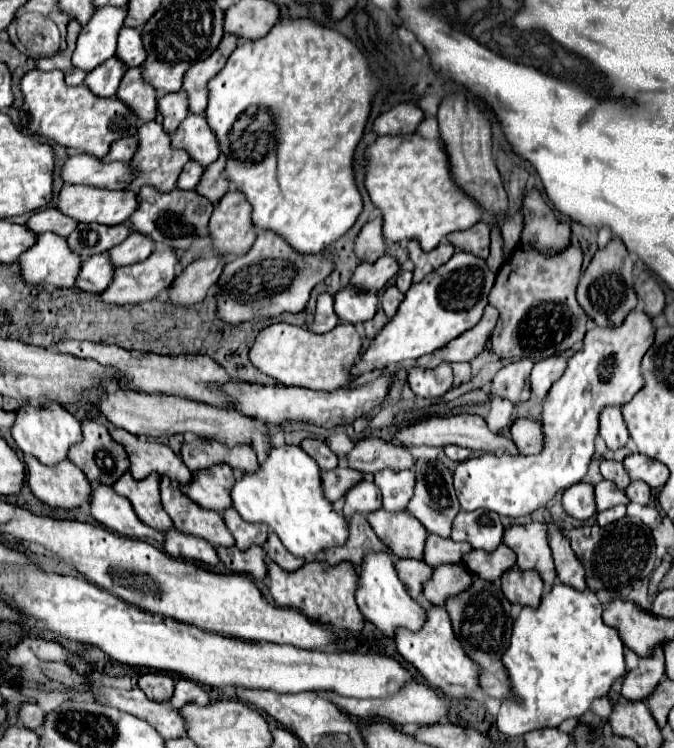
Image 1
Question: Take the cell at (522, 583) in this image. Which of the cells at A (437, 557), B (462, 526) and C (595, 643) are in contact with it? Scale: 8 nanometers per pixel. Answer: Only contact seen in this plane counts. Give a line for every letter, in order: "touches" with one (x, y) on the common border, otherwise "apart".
A: apart
B: apart
C: touches (538, 604)

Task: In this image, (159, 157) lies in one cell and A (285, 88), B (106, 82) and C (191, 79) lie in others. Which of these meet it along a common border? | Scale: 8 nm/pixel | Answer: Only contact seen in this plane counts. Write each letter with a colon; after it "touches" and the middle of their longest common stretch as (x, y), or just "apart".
A: apart
B: apart
C: apart

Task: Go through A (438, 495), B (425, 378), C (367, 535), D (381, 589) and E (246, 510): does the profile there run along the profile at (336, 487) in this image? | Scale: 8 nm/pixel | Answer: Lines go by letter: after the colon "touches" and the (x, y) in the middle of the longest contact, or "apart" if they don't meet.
A: apart
B: apart
C: apart
D: apart
E: touches (323, 489)

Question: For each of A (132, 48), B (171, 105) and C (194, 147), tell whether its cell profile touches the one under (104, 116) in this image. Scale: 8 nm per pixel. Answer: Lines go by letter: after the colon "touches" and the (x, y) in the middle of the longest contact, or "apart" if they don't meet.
A: apart
B: apart
C: apart

